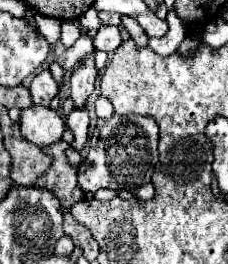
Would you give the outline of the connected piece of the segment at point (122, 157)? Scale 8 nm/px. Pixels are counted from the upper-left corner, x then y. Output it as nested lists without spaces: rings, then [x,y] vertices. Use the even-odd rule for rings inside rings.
[[[113,114],[109,120],[99,118],[89,140],[89,154],[87,154],[89,166],[79,168],[79,188],[83,192],[95,194],[99,188],[133,190],[137,186],[149,184],[155,164],[159,162],[157,132],[159,132],[157,122],[149,116]]]

